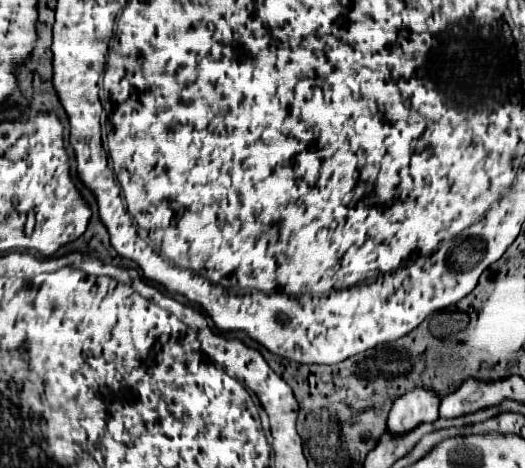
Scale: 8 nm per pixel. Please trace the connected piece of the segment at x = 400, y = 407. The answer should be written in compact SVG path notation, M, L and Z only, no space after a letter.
M417 388L413 392L403 394L395 400L389 418L387 418L387 430L395 436L407 436L411 430L425 422L435 422L439 412L439 398L435 392Z

